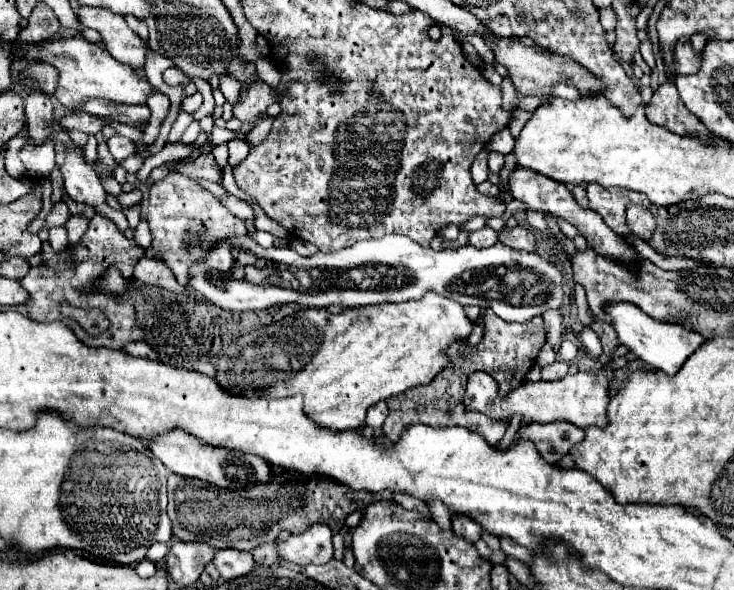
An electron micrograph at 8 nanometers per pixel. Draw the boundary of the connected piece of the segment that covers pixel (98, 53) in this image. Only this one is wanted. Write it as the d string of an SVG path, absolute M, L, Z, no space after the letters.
M83 36L55 40L43 46L25 46L23 58L51 62L59 68L59 86L55 90L55 98L69 110L77 110L79 104L91 98L103 98L121 104L147 104L147 98L155 92L145 76L139 76L131 66L117 62L111 58L111 54L107 54L107 50L101 50L97 44L87 42Z

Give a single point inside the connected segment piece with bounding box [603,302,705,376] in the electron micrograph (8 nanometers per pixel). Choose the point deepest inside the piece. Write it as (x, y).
(664, 346)

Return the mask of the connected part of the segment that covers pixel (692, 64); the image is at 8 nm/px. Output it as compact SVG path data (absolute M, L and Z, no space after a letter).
M689 40L683 42L679 50L675 50L675 72L677 74L695 74L699 70L699 62L701 62L701 56L693 54Z

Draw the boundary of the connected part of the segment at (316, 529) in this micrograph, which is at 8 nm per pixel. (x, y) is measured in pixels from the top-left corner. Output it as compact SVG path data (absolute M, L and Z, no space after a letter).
M315 524L303 534L291 534L289 540L275 540L281 560L307 566L307 564L327 564L333 558L331 530L327 524Z

